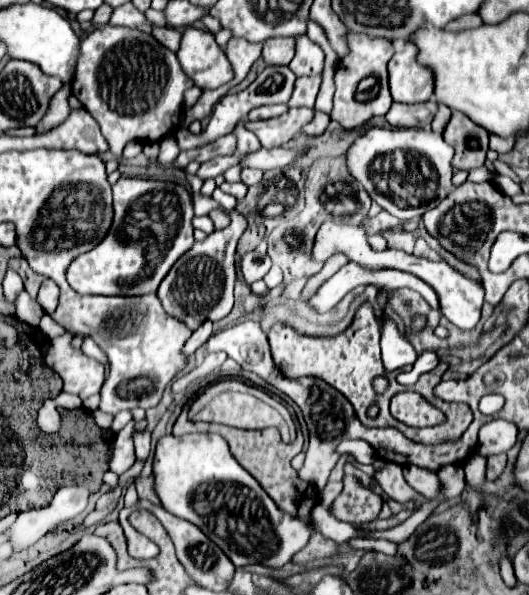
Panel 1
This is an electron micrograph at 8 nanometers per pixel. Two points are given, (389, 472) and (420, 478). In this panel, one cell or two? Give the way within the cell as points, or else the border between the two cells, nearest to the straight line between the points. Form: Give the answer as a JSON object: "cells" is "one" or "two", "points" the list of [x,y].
{"cells":"two","points":[[402,465],[403,476],[405,477],[407,484],[409,484],[411,488],[414,488],[419,494],[422,494],[426,499]]}

